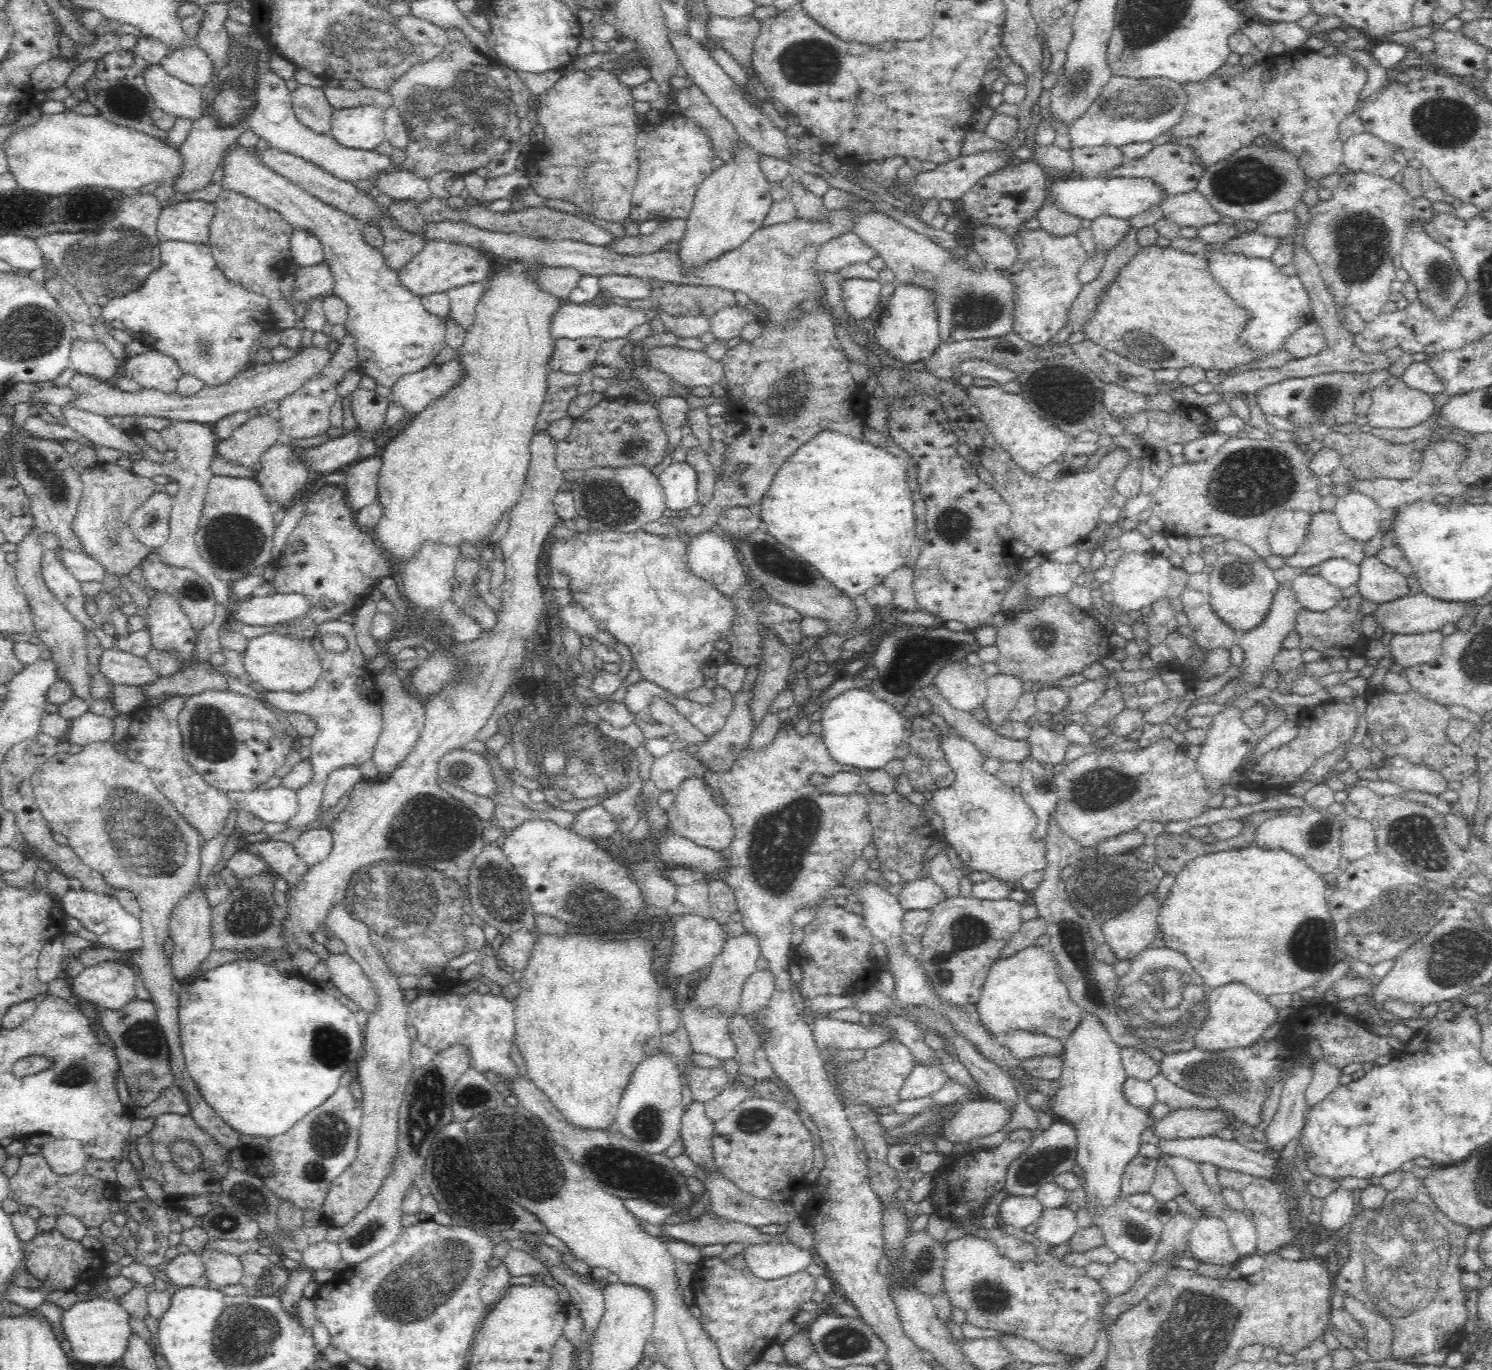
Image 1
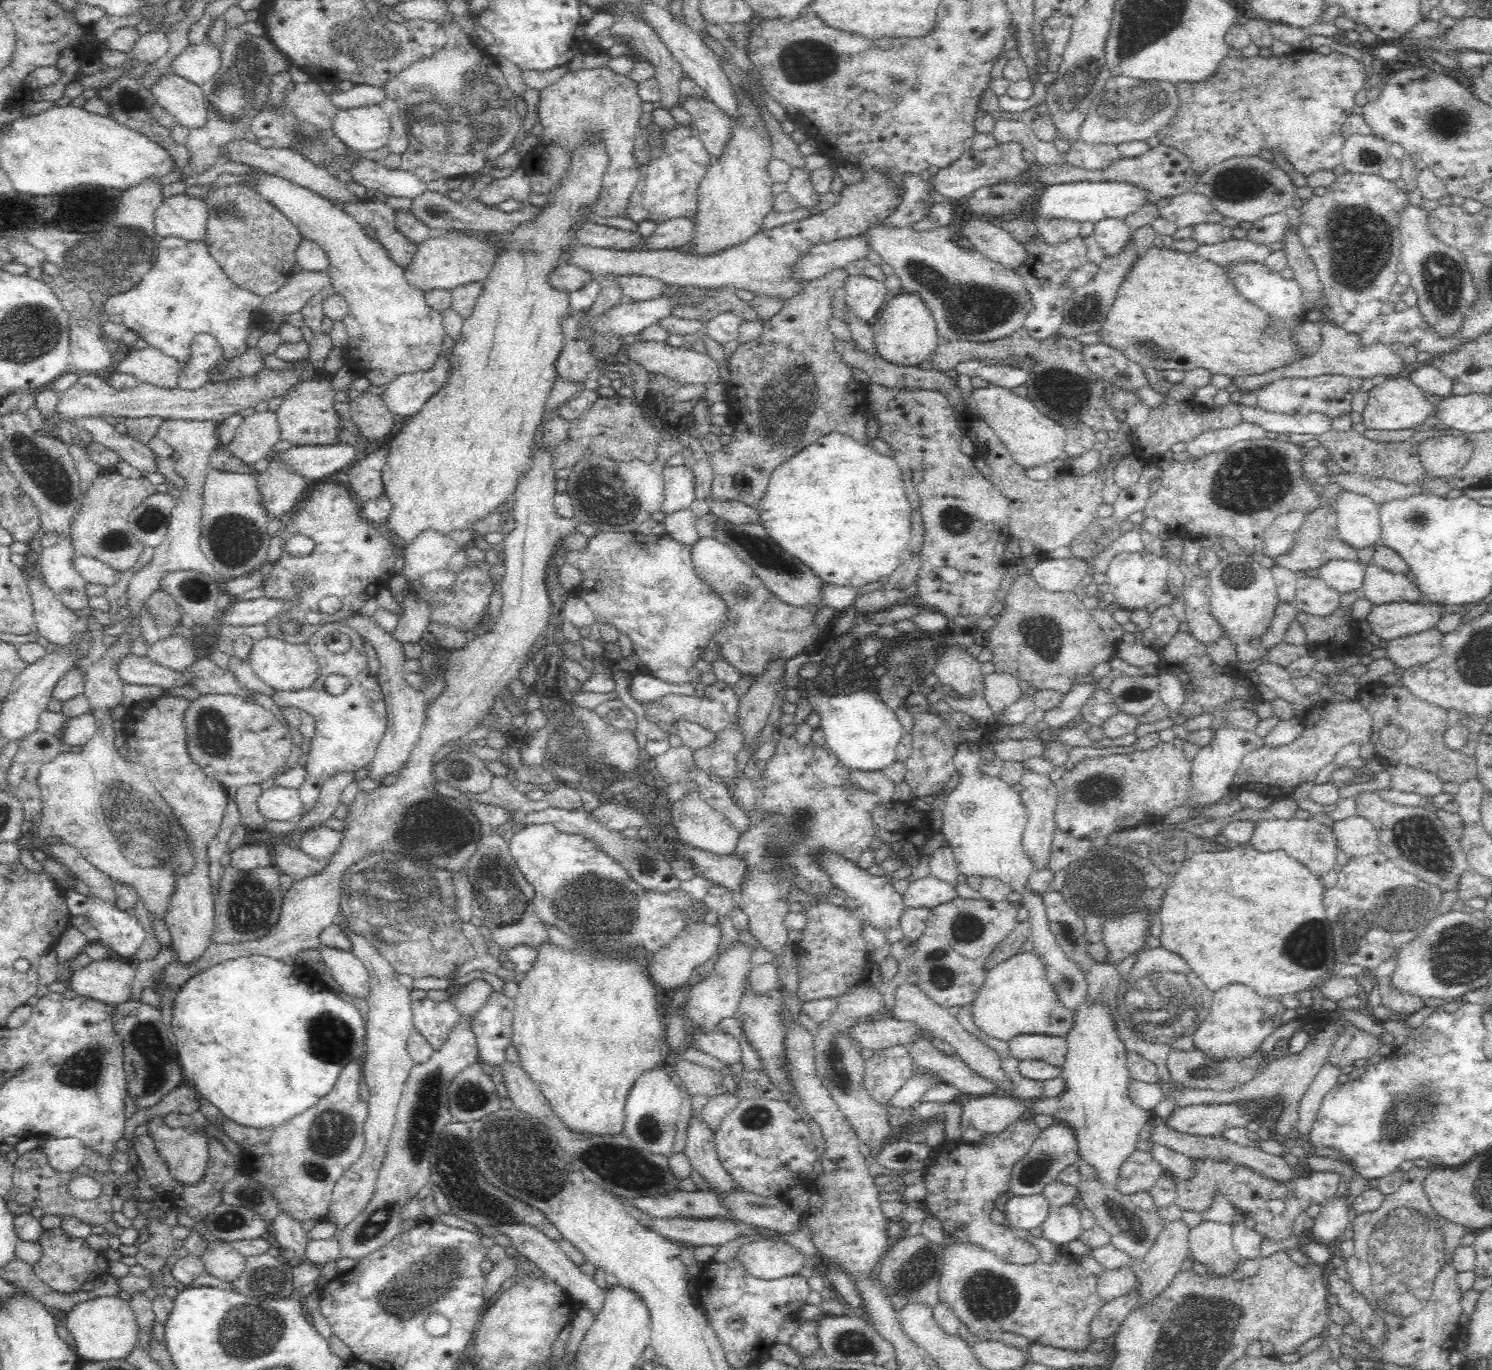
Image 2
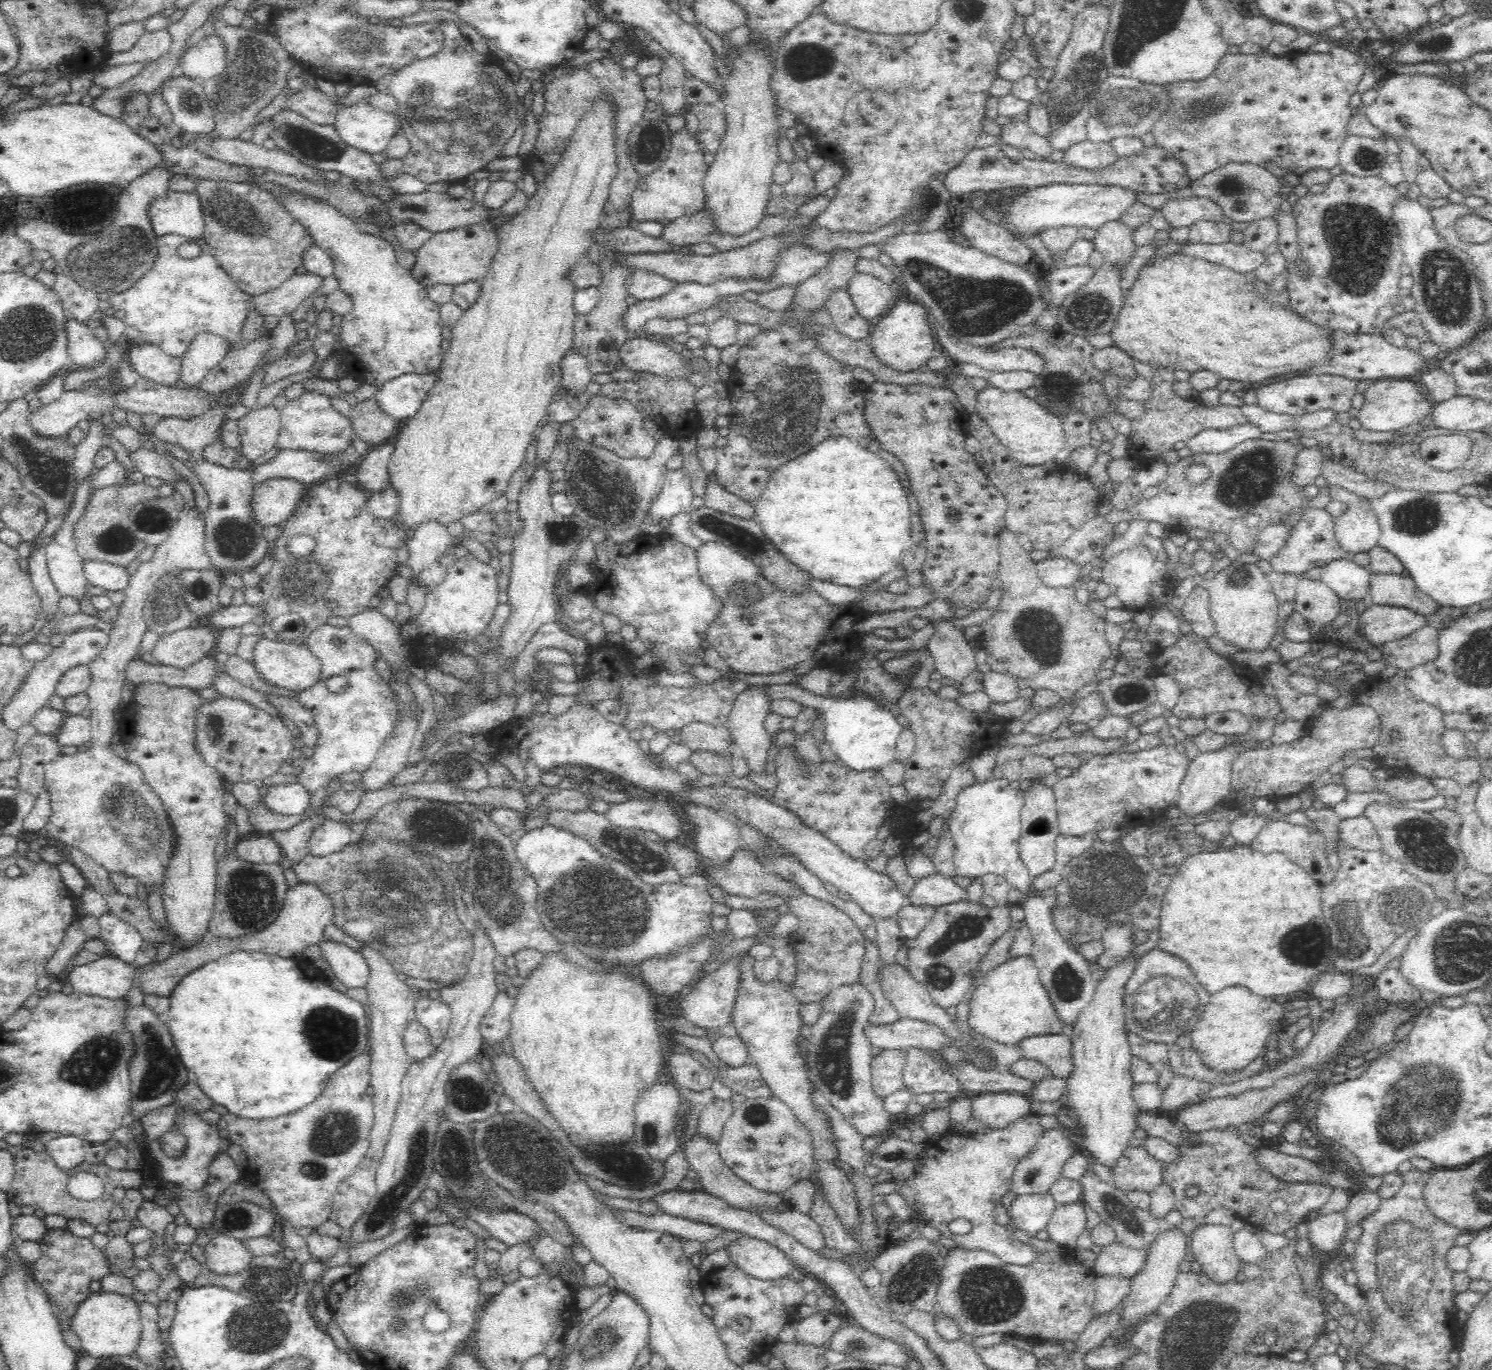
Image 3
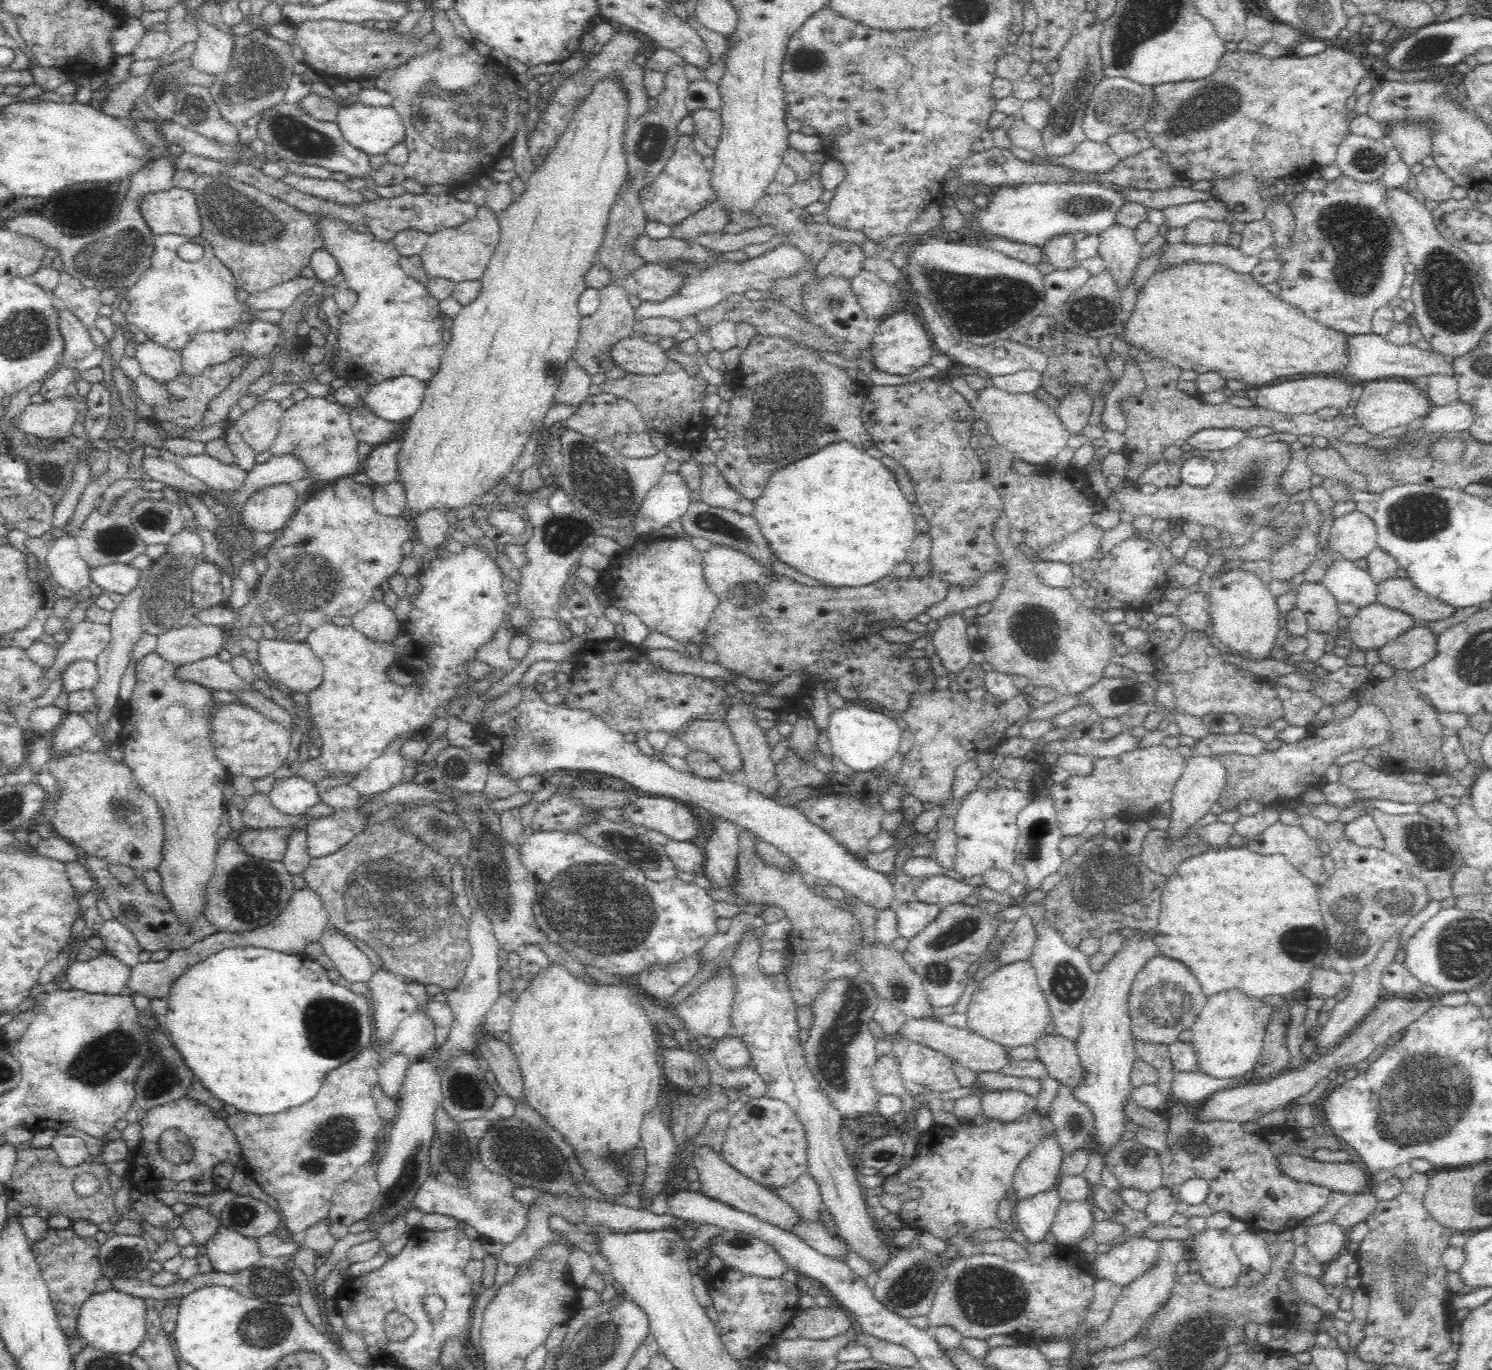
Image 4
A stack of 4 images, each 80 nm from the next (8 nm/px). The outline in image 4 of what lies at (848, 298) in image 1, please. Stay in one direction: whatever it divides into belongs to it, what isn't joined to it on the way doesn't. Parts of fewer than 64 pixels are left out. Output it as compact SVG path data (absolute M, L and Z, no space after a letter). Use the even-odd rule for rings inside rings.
M864 268L851 281L854 295L868 316L880 320L889 314L892 284Z

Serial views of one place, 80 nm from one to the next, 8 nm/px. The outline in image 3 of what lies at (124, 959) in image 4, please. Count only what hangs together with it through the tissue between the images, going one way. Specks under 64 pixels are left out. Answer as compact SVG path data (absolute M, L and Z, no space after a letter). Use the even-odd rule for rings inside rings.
M108 910L100 919L101 934L99 939L104 942L105 948L112 956L118 957L122 962L133 965L138 950L142 948L140 933L129 924L122 922Z

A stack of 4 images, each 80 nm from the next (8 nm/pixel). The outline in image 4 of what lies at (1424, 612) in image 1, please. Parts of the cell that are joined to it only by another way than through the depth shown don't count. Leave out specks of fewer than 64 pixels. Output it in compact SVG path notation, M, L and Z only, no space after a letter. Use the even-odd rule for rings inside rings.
M1378 602L1365 606L1353 618L1344 620L1352 651L1377 650L1406 630L1416 626L1416 620L1401 610L1392 609Z

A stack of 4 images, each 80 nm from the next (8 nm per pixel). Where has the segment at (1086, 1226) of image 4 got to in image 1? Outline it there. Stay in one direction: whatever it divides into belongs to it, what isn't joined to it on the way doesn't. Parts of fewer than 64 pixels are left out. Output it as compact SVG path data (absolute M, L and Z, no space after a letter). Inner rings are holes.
M1066 1206L1044 1208L1042 1216L1035 1224L1036 1237L1050 1246L1058 1246L1062 1242L1068 1243L1080 1227L1076 1212Z

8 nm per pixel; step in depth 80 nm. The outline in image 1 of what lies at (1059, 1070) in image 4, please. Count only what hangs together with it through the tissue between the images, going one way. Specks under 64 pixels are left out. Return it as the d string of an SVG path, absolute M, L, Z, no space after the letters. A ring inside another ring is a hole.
M1018 1030L1002 1037L998 1035L996 1043L1006 1046L1015 1060L1026 1060L1035 1057L1063 1057L1064 1040L1053 1038L1031 1031Z

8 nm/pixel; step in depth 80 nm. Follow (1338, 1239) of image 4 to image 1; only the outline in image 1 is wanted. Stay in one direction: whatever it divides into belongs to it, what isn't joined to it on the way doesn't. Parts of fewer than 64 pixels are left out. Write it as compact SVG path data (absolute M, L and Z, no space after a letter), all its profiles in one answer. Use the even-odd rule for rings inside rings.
M1340 1187L1324 1198L1317 1225L1325 1230L1338 1230L1352 1220L1355 1206L1353 1193Z

